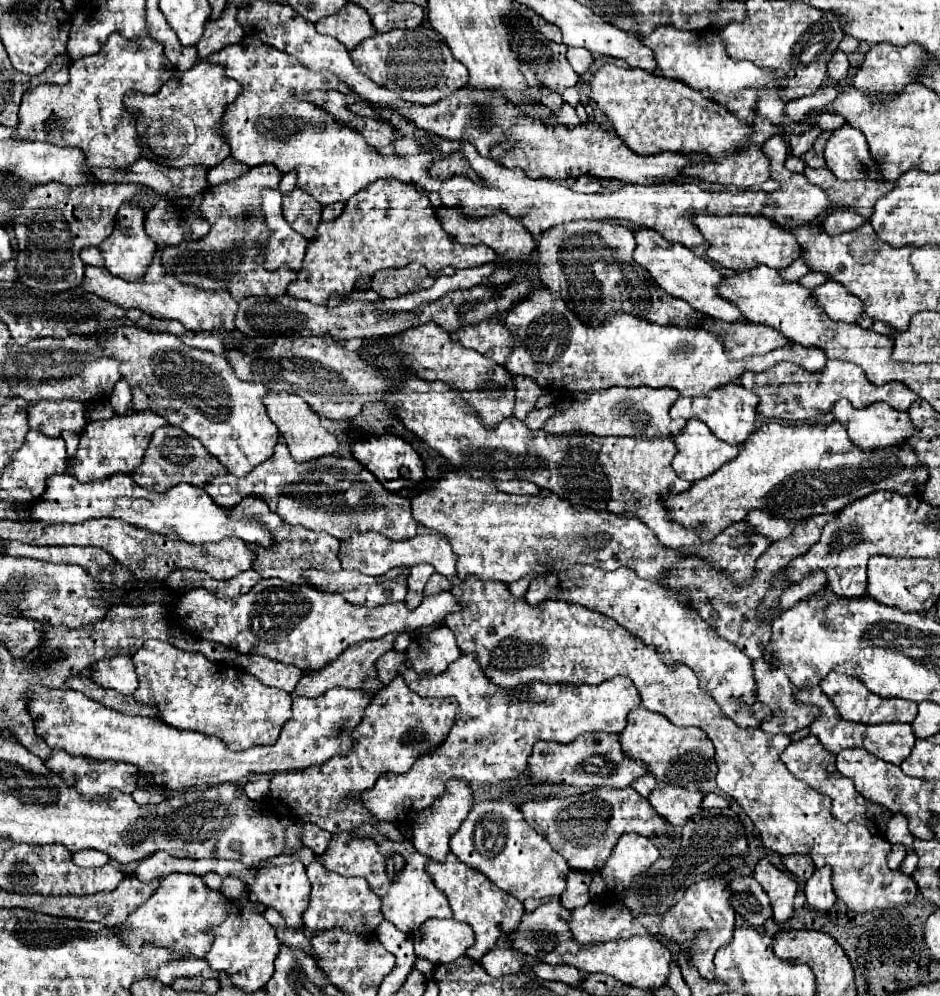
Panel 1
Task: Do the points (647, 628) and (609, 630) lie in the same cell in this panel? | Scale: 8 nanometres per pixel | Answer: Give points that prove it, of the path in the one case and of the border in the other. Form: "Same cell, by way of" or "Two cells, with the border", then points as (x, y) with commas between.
Two cells, with the border (579, 605), (614, 619), (621, 627), (629, 630), (635, 637), (642, 639), (649, 647), (653, 647), (667, 663)

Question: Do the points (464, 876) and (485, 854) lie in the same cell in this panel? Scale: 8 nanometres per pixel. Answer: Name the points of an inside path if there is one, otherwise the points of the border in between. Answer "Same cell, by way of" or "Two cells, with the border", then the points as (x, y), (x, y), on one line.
Two cells, with the border (450, 852), (453, 852), (459, 858), (459, 861), (465, 862), (465, 865), (483, 873), (499, 889), (519, 899)

